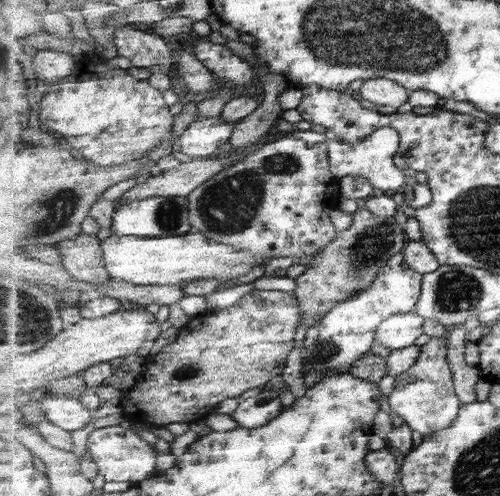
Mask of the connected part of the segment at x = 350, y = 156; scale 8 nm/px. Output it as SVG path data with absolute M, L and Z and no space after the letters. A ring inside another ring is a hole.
M391 126L379 128L365 141L357 145L349 145L341 139L327 140L332 175L341 180L345 177L365 180L370 187L376 187L384 193L394 193L403 189L411 181L395 164L396 155L400 148L400 133Z

